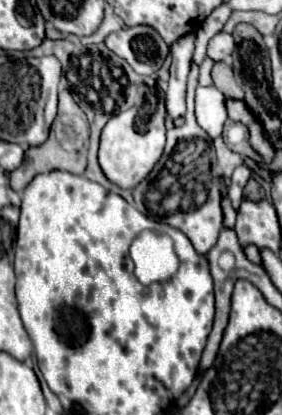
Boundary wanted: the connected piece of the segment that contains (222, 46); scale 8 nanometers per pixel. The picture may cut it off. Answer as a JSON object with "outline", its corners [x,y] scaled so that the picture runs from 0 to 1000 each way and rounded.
{"outline":[[[805,77],[762,82],[762,87],[741,96],[741,111],[734,111],[734,130],[741,130],[762,149],[798,145],[826,120],[833,120],[833,101],[826,101],[826,87],[805,82]]]}

